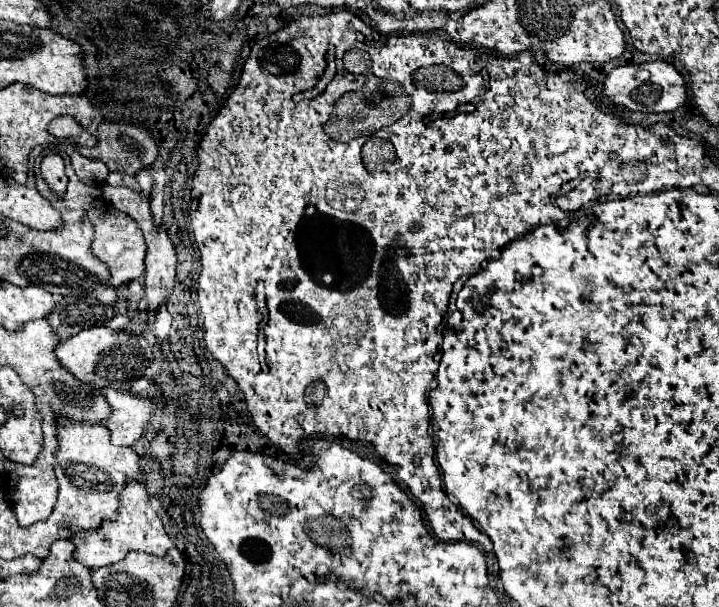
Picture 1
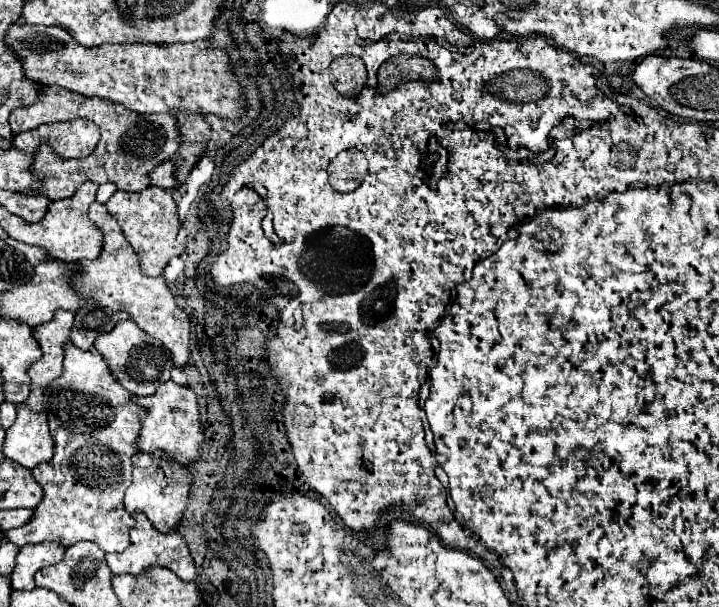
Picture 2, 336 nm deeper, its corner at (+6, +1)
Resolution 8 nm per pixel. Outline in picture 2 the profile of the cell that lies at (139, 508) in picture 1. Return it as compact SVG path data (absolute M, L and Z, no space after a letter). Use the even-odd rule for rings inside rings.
M134 516L134 520L136 526L130 530L130 546L120 554L106 554L106 562L112 574L142 574L150 566L164 566L176 572L182 580L192 582L196 578L196 568L190 550L186 546L186 540L178 532L170 532L170 534L158 532L144 516Z

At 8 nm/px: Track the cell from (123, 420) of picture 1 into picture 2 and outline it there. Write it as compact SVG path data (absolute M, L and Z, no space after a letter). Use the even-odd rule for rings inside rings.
M168 380L162 386L158 386L154 396L144 396L144 398L134 396L134 402L148 410L146 418L142 420L142 430L140 430L140 440L138 440L140 450L144 452L168 450L174 454L174 460L182 464L196 462L200 458L198 450L204 444L204 428L200 426L198 396L188 386L180 386Z

